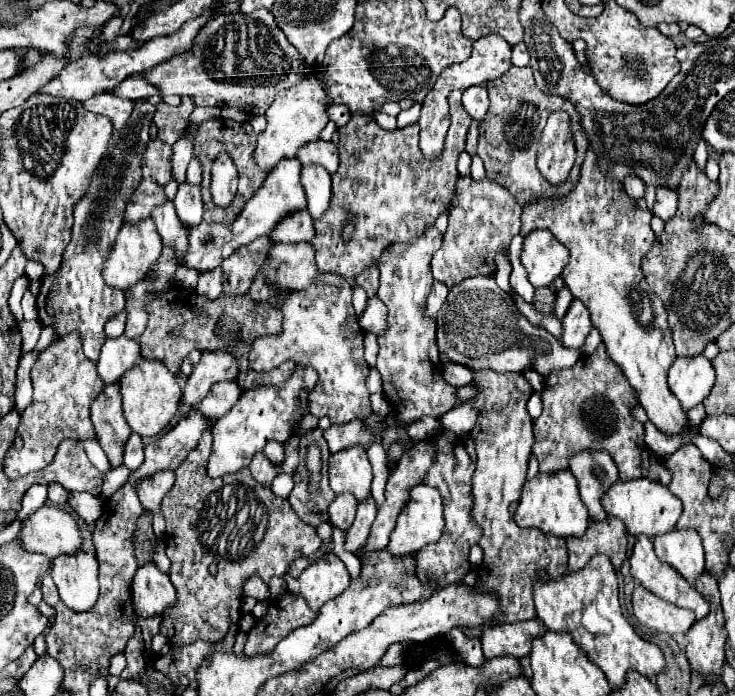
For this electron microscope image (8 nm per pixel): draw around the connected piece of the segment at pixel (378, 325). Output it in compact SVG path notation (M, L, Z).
M374 296L366 304L366 312L360 318L360 326L366 332L380 336L386 330L386 324L388 324L386 316L388 316L388 308L382 304L382 300L378 300L378 296Z

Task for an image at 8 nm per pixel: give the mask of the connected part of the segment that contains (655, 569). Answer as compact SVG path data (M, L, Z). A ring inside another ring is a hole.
M638 536L636 544L634 544L634 550L632 550L632 556L630 556L630 574L634 576L634 580L638 580L646 590L650 590L652 594L660 596L662 600L668 600L676 606L684 606L684 608L690 608L694 614L696 614L696 620L704 618L708 612L710 612L710 604L708 600L696 590L690 586L690 582L682 576L678 576L678 572L674 572L674 568L662 560L658 560L658 556L654 554L654 548L652 548L652 540L648 536Z

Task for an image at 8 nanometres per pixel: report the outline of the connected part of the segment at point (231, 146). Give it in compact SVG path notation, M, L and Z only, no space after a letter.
M214 118L214 120L206 120L198 126L196 134L194 134L194 156L200 158L202 162L202 174L210 174L212 168L212 160L216 158L218 152L226 150L232 154L238 172L240 172L240 184L238 184L238 194L232 200L232 206L228 208L218 208L214 206L214 202L210 202L210 194L206 194L204 202L204 218L210 222L222 222L222 224L232 224L234 218L238 216L238 212L244 208L244 204L254 196L254 192L264 184L266 172L260 170L252 158L252 152L256 148L256 134L252 130L252 126L248 122L234 122L234 120L226 120L226 118Z

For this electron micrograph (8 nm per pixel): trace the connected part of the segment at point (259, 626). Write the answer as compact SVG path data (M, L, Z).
M286 592L280 598L272 598L266 614L258 618L256 624L248 630L244 656L270 654L276 644L286 638L294 628L310 624L316 616L318 612L312 610L298 594L294 596L292 592Z

